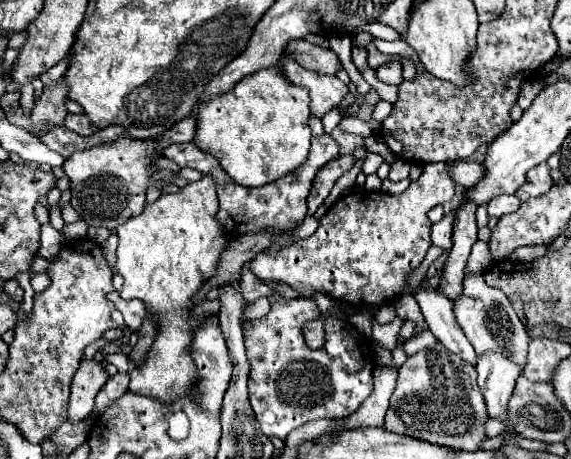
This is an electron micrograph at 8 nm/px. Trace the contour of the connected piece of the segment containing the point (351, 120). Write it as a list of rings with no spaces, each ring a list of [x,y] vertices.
[[[344,116],[342,122],[338,124],[344,128],[344,132],[350,132],[350,134],[356,134],[360,138],[366,138],[366,136],[372,136],[372,134],[378,134],[380,130],[380,122],[376,120],[370,120],[370,122],[364,122],[356,116]]]

